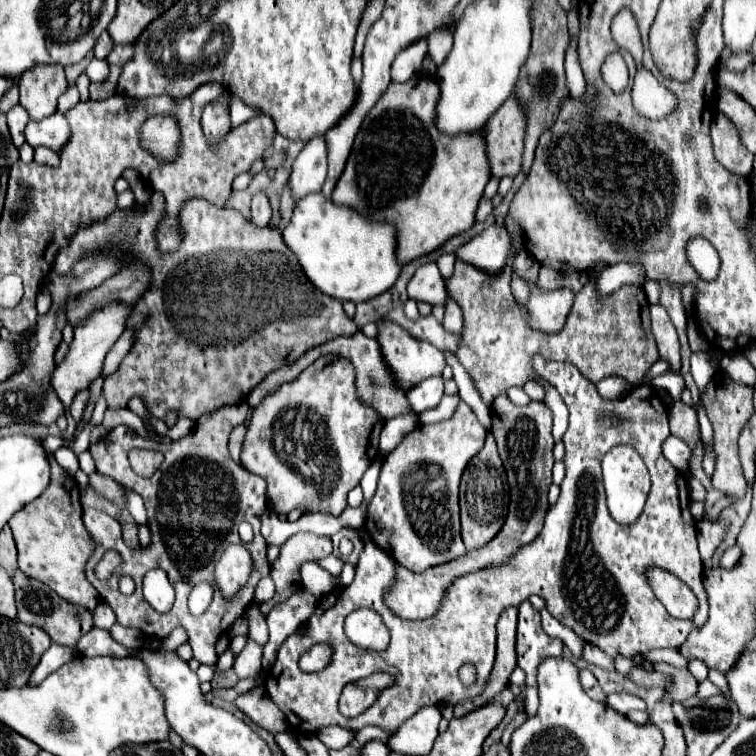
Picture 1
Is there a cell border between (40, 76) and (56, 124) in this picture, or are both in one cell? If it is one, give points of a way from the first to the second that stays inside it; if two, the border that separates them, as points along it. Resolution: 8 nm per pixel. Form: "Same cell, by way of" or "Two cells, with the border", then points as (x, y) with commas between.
Two cells, with the border (30, 120), (33, 120), (34, 122), (41, 122), (43, 119), (49, 118), (51, 115), (54, 115), (57, 112)

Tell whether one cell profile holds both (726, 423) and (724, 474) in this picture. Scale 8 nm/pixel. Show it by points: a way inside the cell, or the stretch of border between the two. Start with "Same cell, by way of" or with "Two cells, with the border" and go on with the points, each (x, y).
Same cell, by way of (723, 449)

